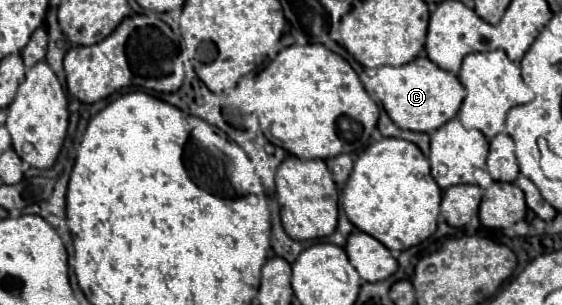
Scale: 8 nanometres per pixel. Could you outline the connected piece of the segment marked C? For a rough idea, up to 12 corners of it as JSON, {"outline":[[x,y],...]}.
{"outline":[[427,57],[383,65],[375,95],[399,129],[435,131],[465,87]]}

